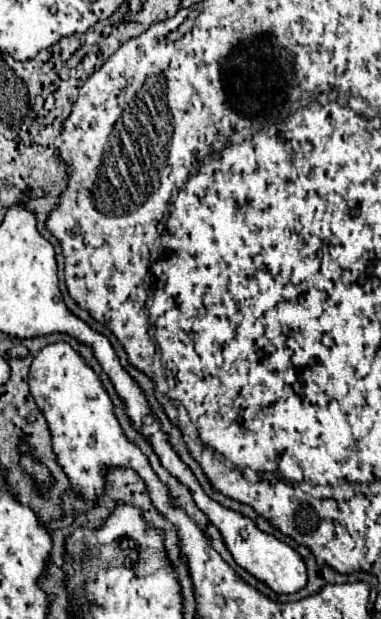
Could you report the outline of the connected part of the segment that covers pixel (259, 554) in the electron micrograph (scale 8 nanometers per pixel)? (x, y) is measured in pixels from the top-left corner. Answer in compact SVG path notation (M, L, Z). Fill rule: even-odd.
M164 459L162 467L164 467L172 477L176 477L184 487L190 489L194 503L198 505L198 509L202 509L202 511L206 513L206 517L210 519L210 523L212 523L214 527L218 527L218 531L220 531L220 535L222 535L222 539L224 539L226 549L232 553L234 561L236 561L242 569L246 569L246 571L248 571L250 575L254 575L258 581L266 583L274 593L286 593L286 595L288 595L288 593L300 591L300 589L306 585L306 565L304 565L302 557L300 557L292 547L288 547L286 543L278 541L278 539L272 537L272 535L262 533L250 519L242 517L240 513L234 513L234 511L222 507L220 503L212 501L212 499L202 491L202 487L200 487L198 481L194 479L192 471L190 471L180 459ZM242 529L248 531L248 537L246 537L246 539L242 539L242 535L240 535Z

